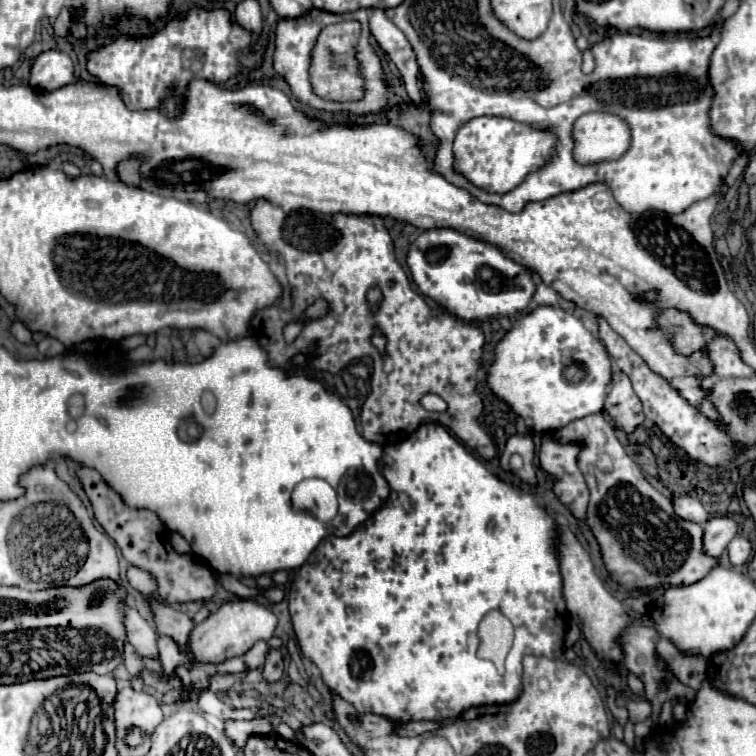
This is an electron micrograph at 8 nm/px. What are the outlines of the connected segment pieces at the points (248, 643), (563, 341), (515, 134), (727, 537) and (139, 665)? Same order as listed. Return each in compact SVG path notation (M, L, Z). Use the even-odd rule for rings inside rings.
M254 600L226 602L194 628L194 632L190 634L188 652L180 652L178 646L168 636L162 636L158 640L160 664L164 666L164 674L172 678L176 666L180 666L180 664L188 666L188 664L192 664L194 658L200 662L222 662L222 660L234 658L234 656L242 656L246 650L250 650L254 646L254 642L268 640L274 634L276 624L278 624L278 618L274 616L274 612Z
M536 306L532 312L526 312L514 320L512 330L498 342L496 360L488 372L488 384L494 394L514 408L526 420L526 426L534 432L558 430L572 420L580 420L588 414L602 412L606 388L612 380L612 362L606 354L604 344L582 324L574 314L554 308L554 306Z
M474 118L460 126L454 140L454 168L462 172L472 184L488 192L510 192L516 188L526 174L542 168L554 154L556 136L550 132L540 132L526 124L508 118Z
M718 516L710 518L704 524L704 530L704 550L706 554L718 558L726 550L728 542L738 534L738 524L730 516Z
M126 644L126 650L124 650L124 666L128 668L128 672L132 676L140 676L142 670L144 670L142 658L136 654L136 650L130 644Z

